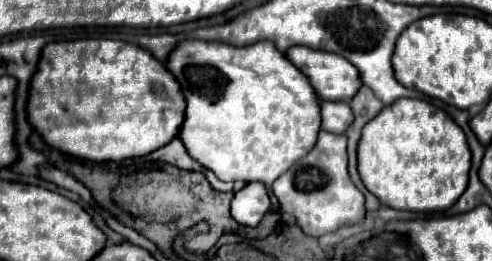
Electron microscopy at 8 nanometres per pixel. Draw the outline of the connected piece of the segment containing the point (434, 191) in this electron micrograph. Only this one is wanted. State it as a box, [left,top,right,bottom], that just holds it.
[357,98,471,212]

